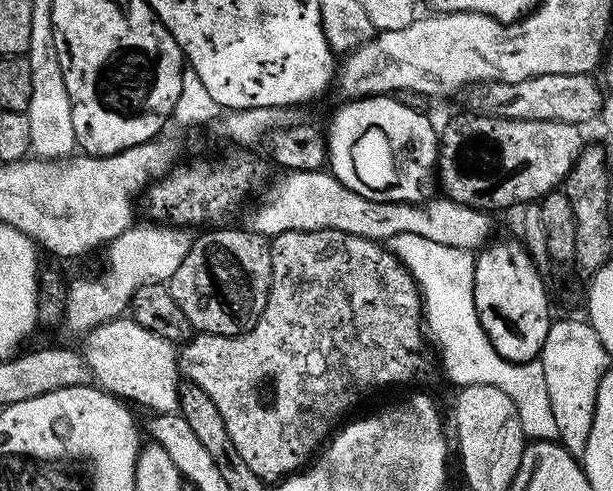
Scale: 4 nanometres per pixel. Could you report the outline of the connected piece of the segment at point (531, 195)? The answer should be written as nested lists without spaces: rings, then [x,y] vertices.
[[[479,112],[467,113],[454,115],[445,124],[444,130],[442,126],[439,131],[434,174],[438,179],[439,189],[440,186],[444,189],[441,190],[443,197],[469,206],[471,210],[506,212],[512,206],[543,198],[563,183],[586,142],[580,135],[581,127],[574,124],[554,120],[514,120]]]

